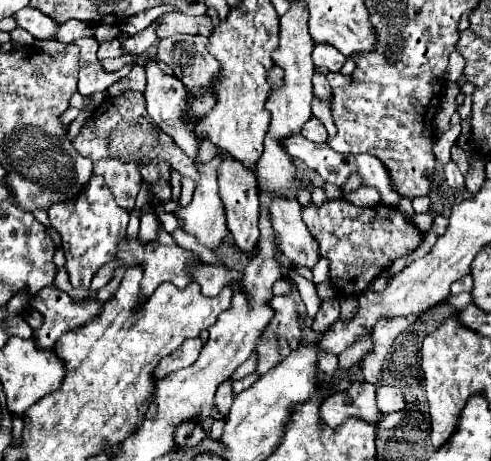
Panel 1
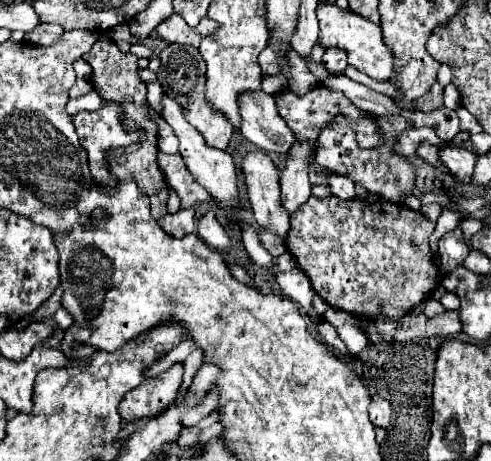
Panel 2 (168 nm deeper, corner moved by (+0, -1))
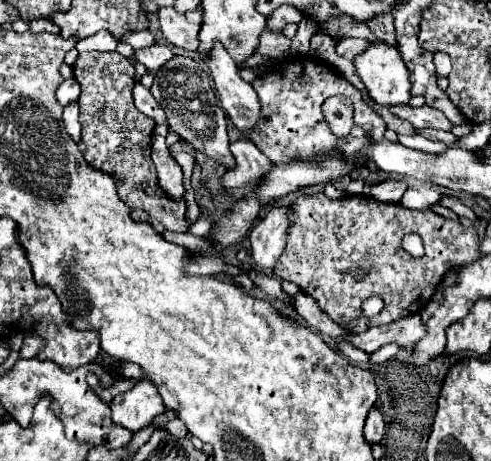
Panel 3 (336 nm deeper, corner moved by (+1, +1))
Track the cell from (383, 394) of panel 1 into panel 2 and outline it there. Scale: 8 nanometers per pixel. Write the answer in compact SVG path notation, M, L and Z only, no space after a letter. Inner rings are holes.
M373 396L369 406L369 420L375 428L387 428L391 422L391 404L381 396Z

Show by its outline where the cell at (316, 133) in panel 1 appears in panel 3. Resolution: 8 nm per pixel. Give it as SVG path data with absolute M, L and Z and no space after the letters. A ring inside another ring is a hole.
M278 200L250 232L250 244L252 244L250 256L258 266L258 270L262 272L268 272L274 268L276 260L280 258L286 246L286 238L288 238L286 234L290 228L288 212L290 212L290 206Z

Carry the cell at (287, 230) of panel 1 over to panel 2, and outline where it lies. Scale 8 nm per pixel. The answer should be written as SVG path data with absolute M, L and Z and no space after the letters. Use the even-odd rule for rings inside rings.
M251 150L241 162L241 172L257 224L285 238L291 218L279 204L279 168L275 162L265 152Z

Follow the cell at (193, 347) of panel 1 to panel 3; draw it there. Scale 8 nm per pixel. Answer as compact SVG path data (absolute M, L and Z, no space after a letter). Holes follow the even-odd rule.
M140 380L130 392L118 394L112 404L112 418L118 426L136 432L148 426L156 416L166 412L166 406L158 394L158 388L150 380Z

